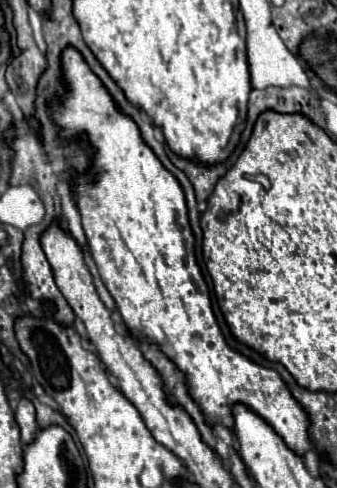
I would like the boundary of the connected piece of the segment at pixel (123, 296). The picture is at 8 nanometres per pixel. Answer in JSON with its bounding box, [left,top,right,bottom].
[52,48,314,456]

